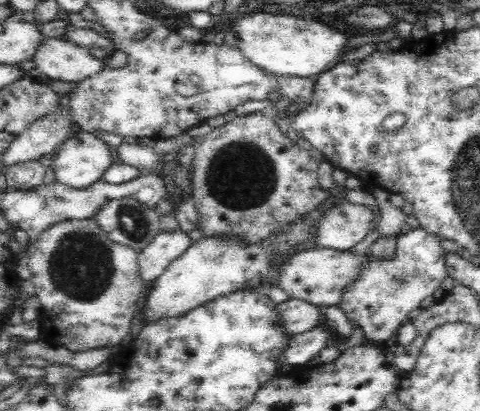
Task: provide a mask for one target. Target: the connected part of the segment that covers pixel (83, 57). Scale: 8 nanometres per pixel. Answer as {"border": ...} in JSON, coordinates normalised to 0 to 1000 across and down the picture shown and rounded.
{"border":[[[90,90],[90,107],[81,107],[63,148],[69,173],[135,202],[169,200],[215,170],[204,129],[129,90]]]}

